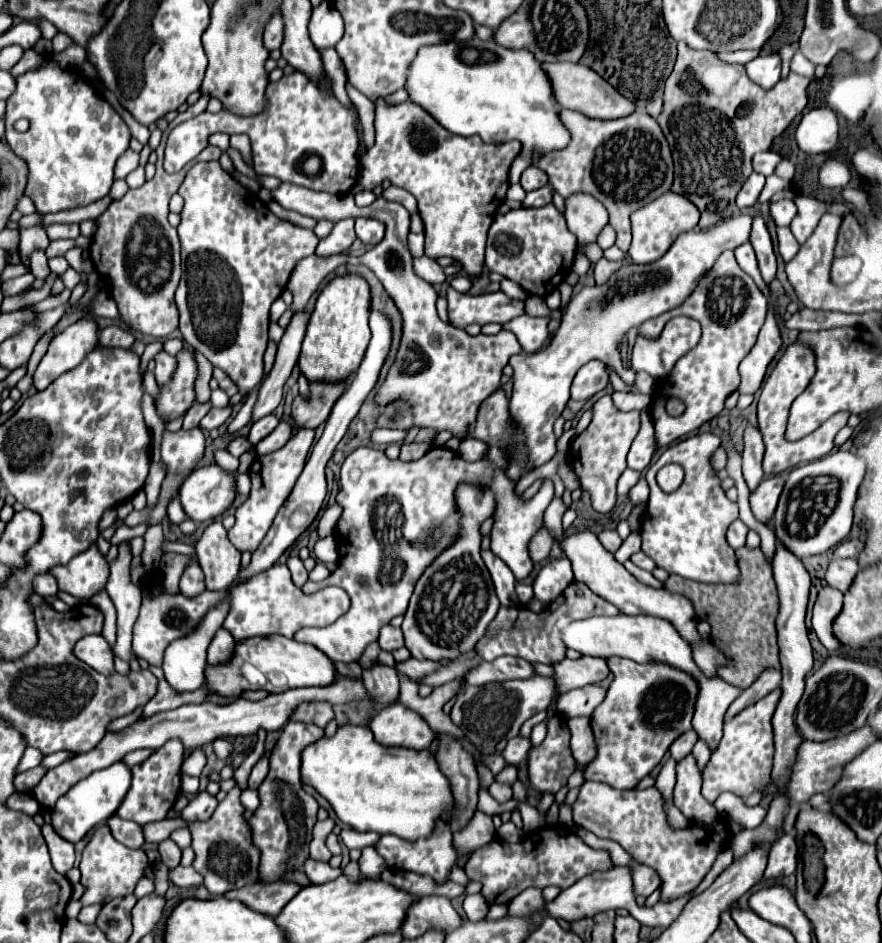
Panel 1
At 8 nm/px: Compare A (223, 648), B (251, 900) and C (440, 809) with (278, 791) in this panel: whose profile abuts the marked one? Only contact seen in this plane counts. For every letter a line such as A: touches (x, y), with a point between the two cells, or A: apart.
A: apart
B: touches (270, 882)
C: touches (300, 757)

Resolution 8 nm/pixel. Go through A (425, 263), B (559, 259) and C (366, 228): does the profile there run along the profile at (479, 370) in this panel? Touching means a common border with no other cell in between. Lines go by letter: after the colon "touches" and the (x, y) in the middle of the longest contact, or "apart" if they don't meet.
A: touches (418, 275)
B: apart
C: touches (378, 220)

